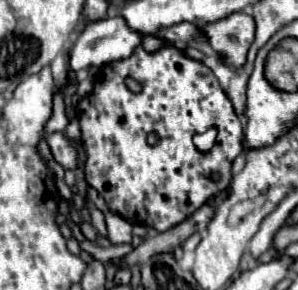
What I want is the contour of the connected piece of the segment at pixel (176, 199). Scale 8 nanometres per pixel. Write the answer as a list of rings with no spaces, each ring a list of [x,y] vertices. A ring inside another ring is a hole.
[[[165,43],[161,49],[149,53],[141,45],[135,47],[133,55],[111,65],[103,65],[93,79],[93,91],[77,103],[77,117],[81,125],[81,143],[87,153],[85,179],[105,199],[113,213],[119,213],[133,225],[145,225],[157,233],[165,233],[175,225],[187,221],[205,203],[217,199],[231,183],[231,167],[239,153],[243,153],[243,127],[233,111],[227,93],[219,87],[217,77],[201,61],[185,55],[183,49]],[[127,77],[135,77],[141,83],[141,93],[131,93],[125,85]],[[209,127],[221,131],[221,145],[215,145],[211,153],[203,155],[193,145],[195,131],[201,133]],[[147,133],[157,133],[157,145],[147,145]],[[211,173],[219,173],[221,179],[215,183],[209,179]]]

